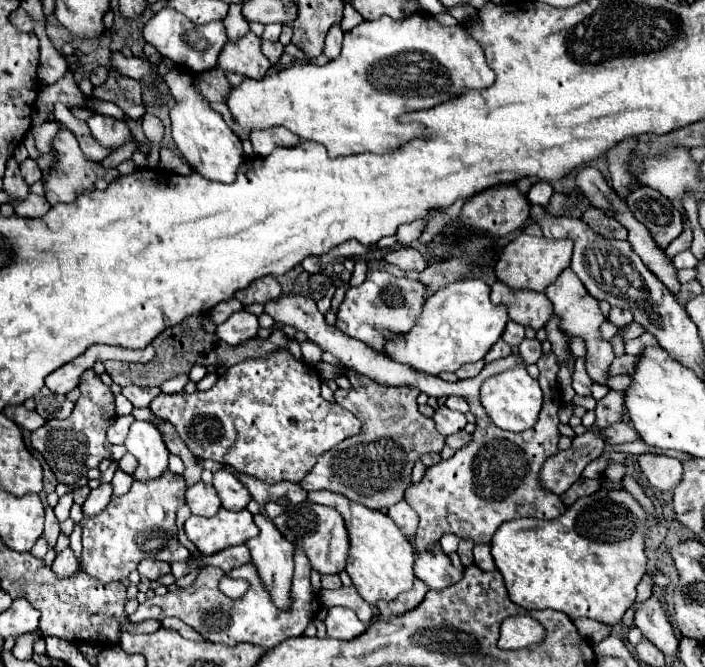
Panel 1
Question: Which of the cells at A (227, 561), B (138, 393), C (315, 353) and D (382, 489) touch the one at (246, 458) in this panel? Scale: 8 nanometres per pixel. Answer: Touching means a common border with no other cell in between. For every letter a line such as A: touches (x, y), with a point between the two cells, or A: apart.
A: apart
B: touches (154, 398)
C: touches (308, 363)
D: touches (341, 441)

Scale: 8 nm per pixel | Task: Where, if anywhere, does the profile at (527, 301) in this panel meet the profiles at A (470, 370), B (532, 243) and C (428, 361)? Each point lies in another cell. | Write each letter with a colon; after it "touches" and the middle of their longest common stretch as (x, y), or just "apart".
A: apart
B: touches (518, 289)
C: touches (499, 303)

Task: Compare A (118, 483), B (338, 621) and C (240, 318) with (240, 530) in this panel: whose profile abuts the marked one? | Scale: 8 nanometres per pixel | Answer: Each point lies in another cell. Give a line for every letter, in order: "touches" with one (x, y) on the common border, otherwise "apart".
A: apart
B: apart
C: apart

